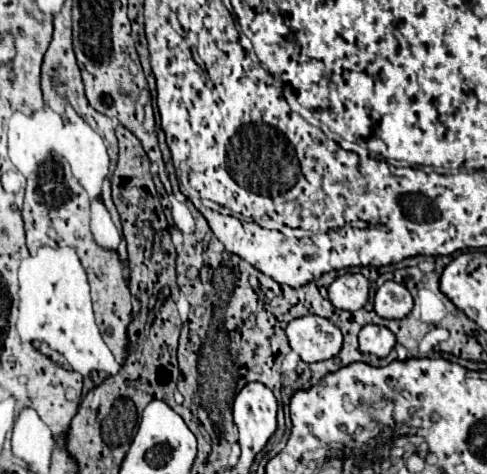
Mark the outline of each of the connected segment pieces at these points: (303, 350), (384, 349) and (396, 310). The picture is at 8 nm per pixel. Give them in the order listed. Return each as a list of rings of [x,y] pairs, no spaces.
[[[306,315],[290,321],[286,335],[292,351],[296,351],[304,363],[332,359],[342,349],[340,329],[318,315]]]
[[[366,325],[360,331],[360,351],[368,353],[368,355],[376,355],[376,357],[386,357],[394,345],[396,339],[390,333],[390,329],[386,327],[378,327],[378,325]]]
[[[386,281],[378,289],[374,299],[374,311],[382,319],[404,319],[412,311],[412,307],[414,307],[414,301],[408,289],[394,281]]]

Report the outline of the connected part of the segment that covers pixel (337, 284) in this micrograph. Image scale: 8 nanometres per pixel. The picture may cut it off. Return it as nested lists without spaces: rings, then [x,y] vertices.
[[[346,273],[328,287],[328,297],[336,309],[362,309],[368,301],[368,279],[360,273]]]

